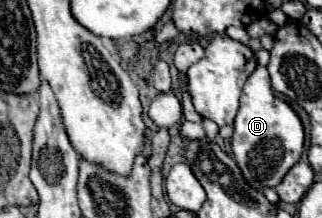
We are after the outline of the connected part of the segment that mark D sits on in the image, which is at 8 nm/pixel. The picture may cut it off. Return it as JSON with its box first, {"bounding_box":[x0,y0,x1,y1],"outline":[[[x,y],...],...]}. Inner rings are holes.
{"bounding_box":[233,66,305,188],"outline":[[[257,66],[257,70],[249,76],[241,92],[241,106],[235,118],[233,132],[233,156],[245,176],[245,180],[257,188],[275,188],[287,170],[297,164],[305,150],[305,128],[297,112],[281,100],[269,86],[269,72],[265,66]]]}

